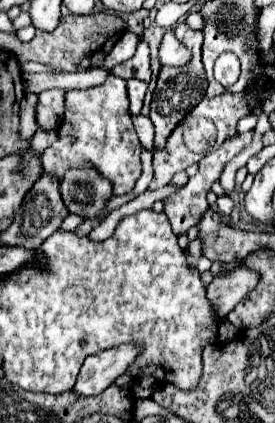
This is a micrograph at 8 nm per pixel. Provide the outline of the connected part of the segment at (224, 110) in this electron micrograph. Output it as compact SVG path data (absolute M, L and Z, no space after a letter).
M224 92L216 98L204 98L196 108L190 110L192 116L206 116L210 120L214 120L216 128L218 128L218 138L216 138L216 146L220 146L226 138L236 134L236 124L240 118L250 114L250 106L246 102L246 94L232 94L232 92Z

